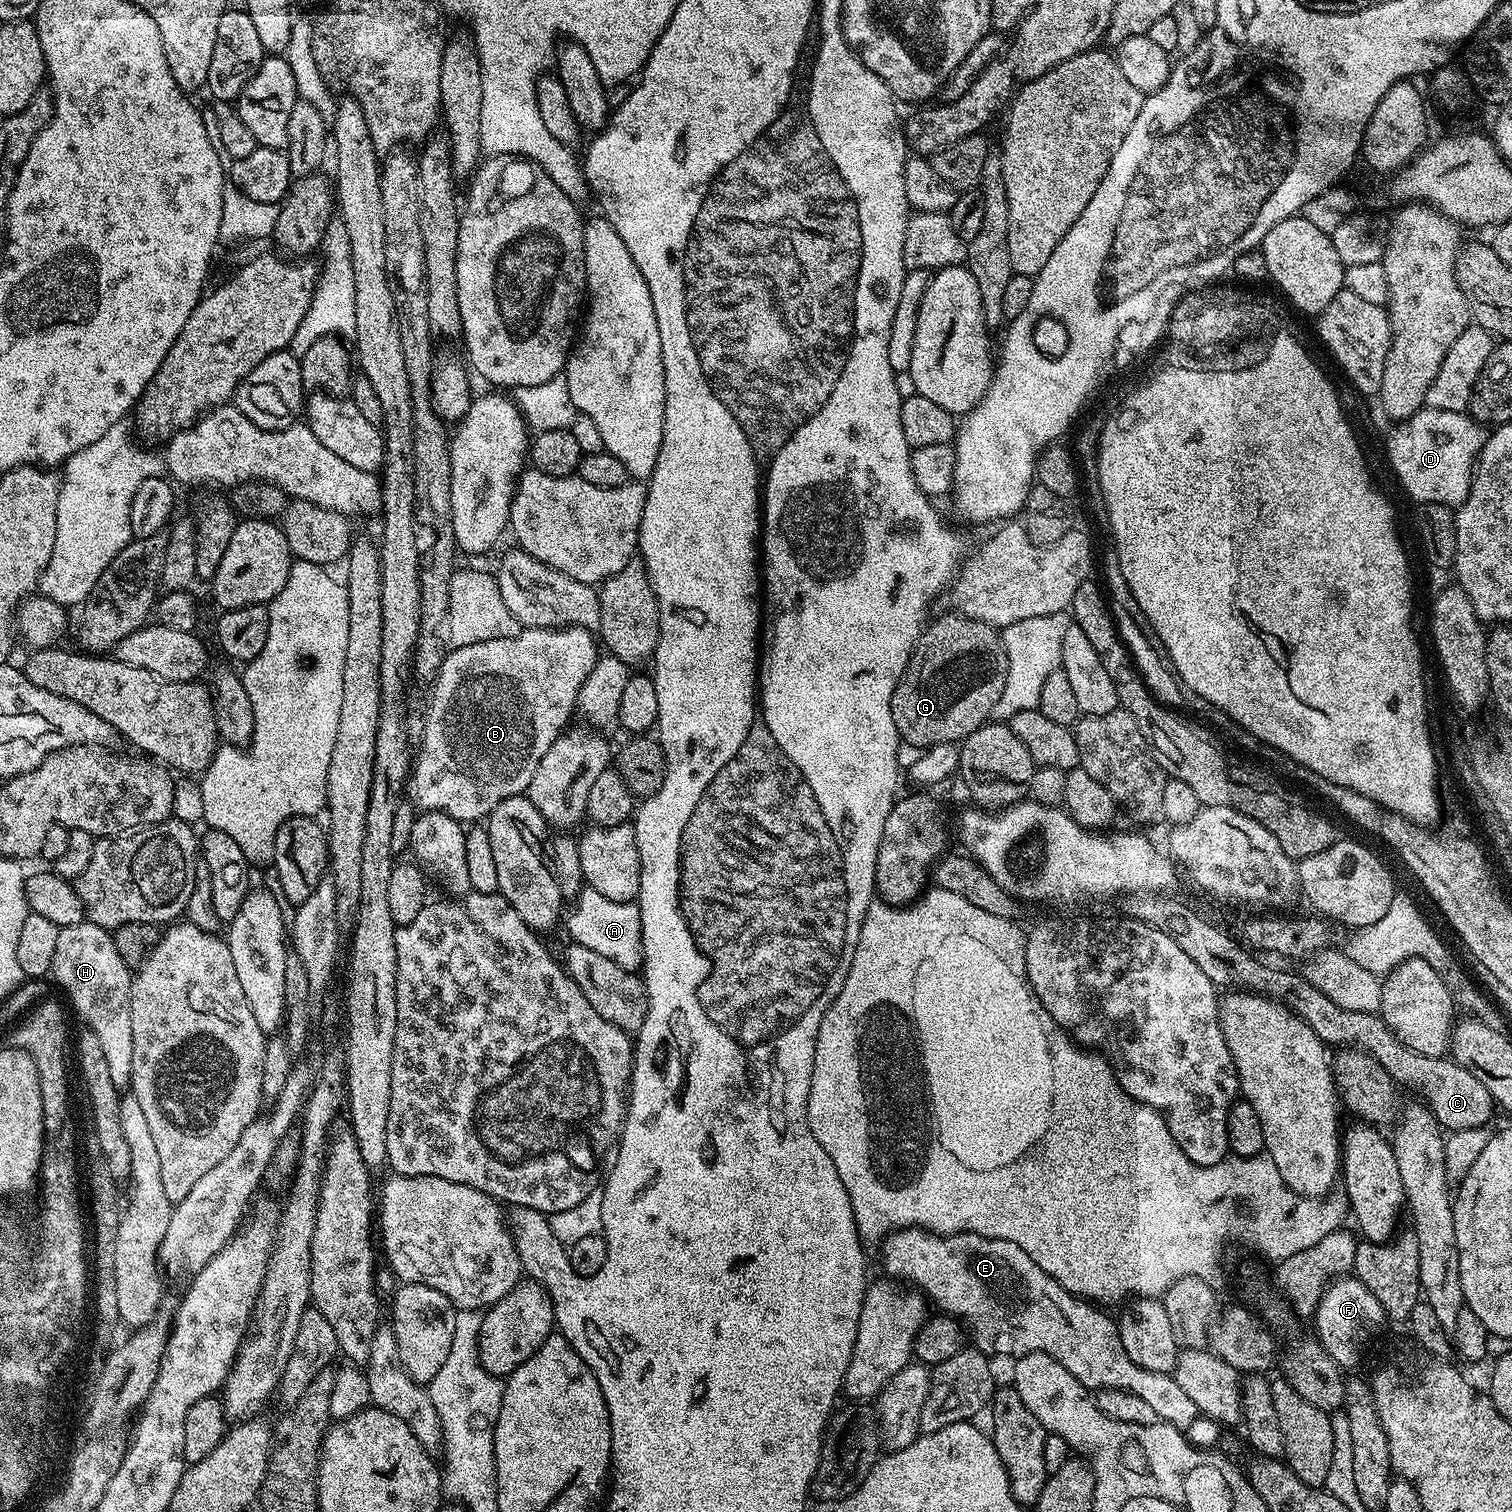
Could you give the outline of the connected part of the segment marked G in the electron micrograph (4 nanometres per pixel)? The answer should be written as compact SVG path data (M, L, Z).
M951 615L933 619L921 631L910 662L894 690L892 713L896 729L900 731L901 741L905 745L913 744L916 750L963 742L974 730L989 723L998 698L1002 698L1002 686L1006 686L1006 650L1001 633L981 620Z

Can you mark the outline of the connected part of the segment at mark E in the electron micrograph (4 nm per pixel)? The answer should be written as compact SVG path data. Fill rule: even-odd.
M901 1228L888 1233L882 1241L882 1247L884 1253L880 1260L888 1275L885 1277L896 1282L909 1280L912 1283L909 1285L919 1289L931 1303L933 1300L943 1315L959 1321L971 1342L973 1340L976 1343L973 1344L975 1351L989 1358L1019 1358L1031 1352L1050 1354L1050 1358L1062 1362L1062 1366L1070 1370L1070 1374L1074 1374L1074 1378L1078 1378L1078 1382L1082 1382L1086 1389L1113 1388L1134 1394L1142 1398L1142 1402L1150 1402L1157 1421L1188 1430L1195 1420L1201 1419L1198 1406L1194 1406L1182 1386L1178 1386L1175 1375L1138 1366L1138 1362L1126 1354L1126 1346L1122 1346L1119 1323L1113 1317L1111 1320L1104 1313L1107 1311L1101 1310L1095 1303L1073 1296L1054 1278L1050 1278L1050 1274L1046 1274L1046 1270L1042 1270L1042 1266L1038 1266L1034 1258L1026 1254L1026 1250L1022 1250L1022 1246L978 1232L955 1232L952 1236L938 1236L935 1232L927 1232L925 1228Z

